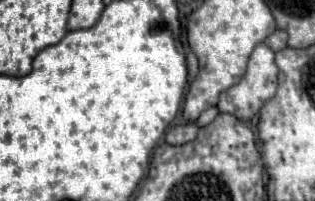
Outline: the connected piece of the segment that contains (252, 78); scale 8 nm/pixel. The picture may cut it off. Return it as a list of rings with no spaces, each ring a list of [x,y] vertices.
[[[259,44],[247,66],[247,74],[241,82],[225,90],[219,98],[219,112],[229,112],[239,120],[251,120],[259,108],[275,96],[279,68],[275,64],[275,54],[265,44]]]

